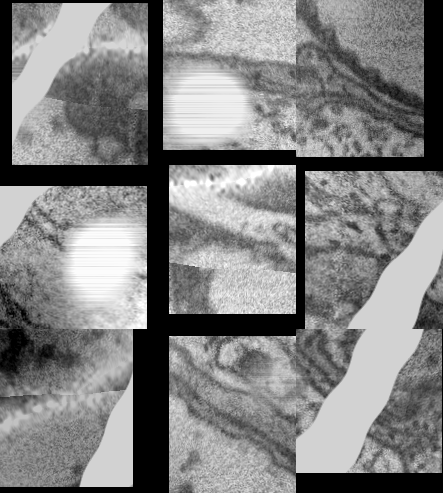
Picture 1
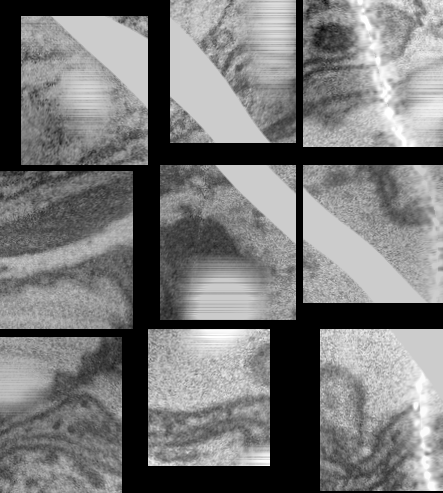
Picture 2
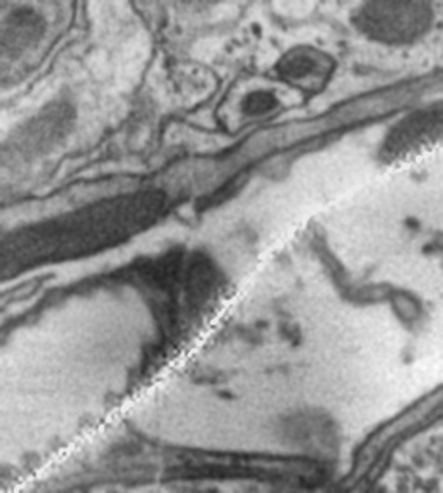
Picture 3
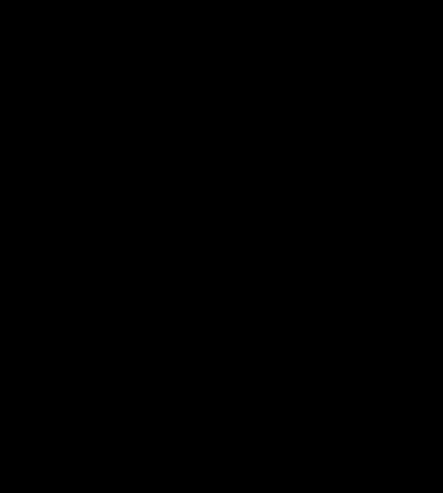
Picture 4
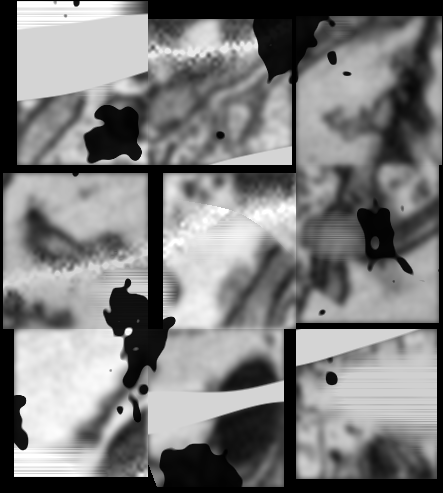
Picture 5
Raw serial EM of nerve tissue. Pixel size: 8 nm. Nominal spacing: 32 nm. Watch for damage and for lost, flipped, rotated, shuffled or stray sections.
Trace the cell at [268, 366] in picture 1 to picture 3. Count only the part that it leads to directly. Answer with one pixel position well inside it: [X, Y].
[255, 99]

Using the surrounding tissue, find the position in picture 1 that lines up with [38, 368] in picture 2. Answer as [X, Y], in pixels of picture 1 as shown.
[349, 31]

